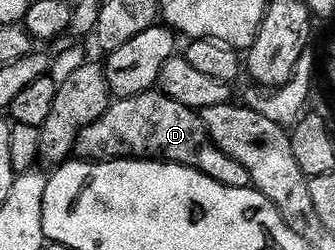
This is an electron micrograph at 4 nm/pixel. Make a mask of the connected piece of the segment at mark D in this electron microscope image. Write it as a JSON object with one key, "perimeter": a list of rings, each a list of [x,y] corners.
{"perimeter":[[[162,92],[138,94],[112,101],[111,107],[81,136],[77,136],[75,154],[89,162],[108,160],[158,160],[188,166],[229,188],[248,188],[251,177],[245,164],[237,164],[233,156],[225,156],[207,134],[202,117],[185,104],[177,104]]]}

